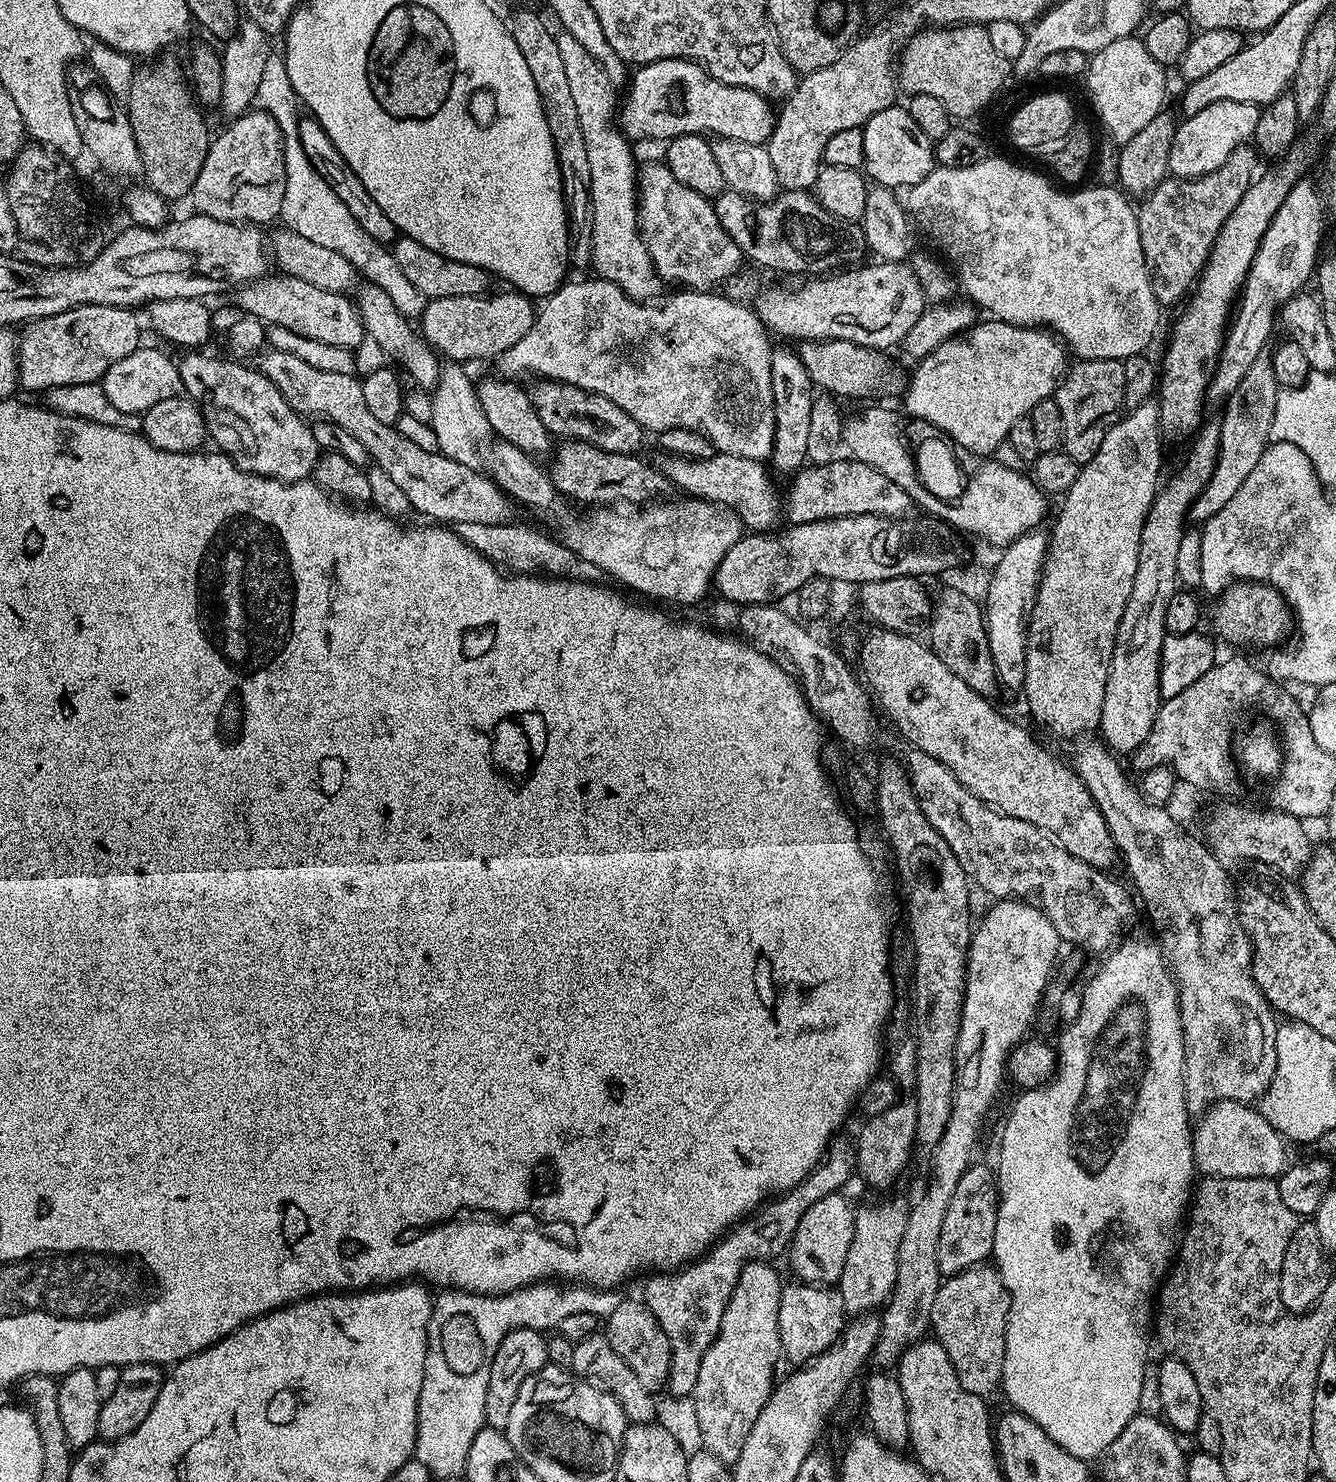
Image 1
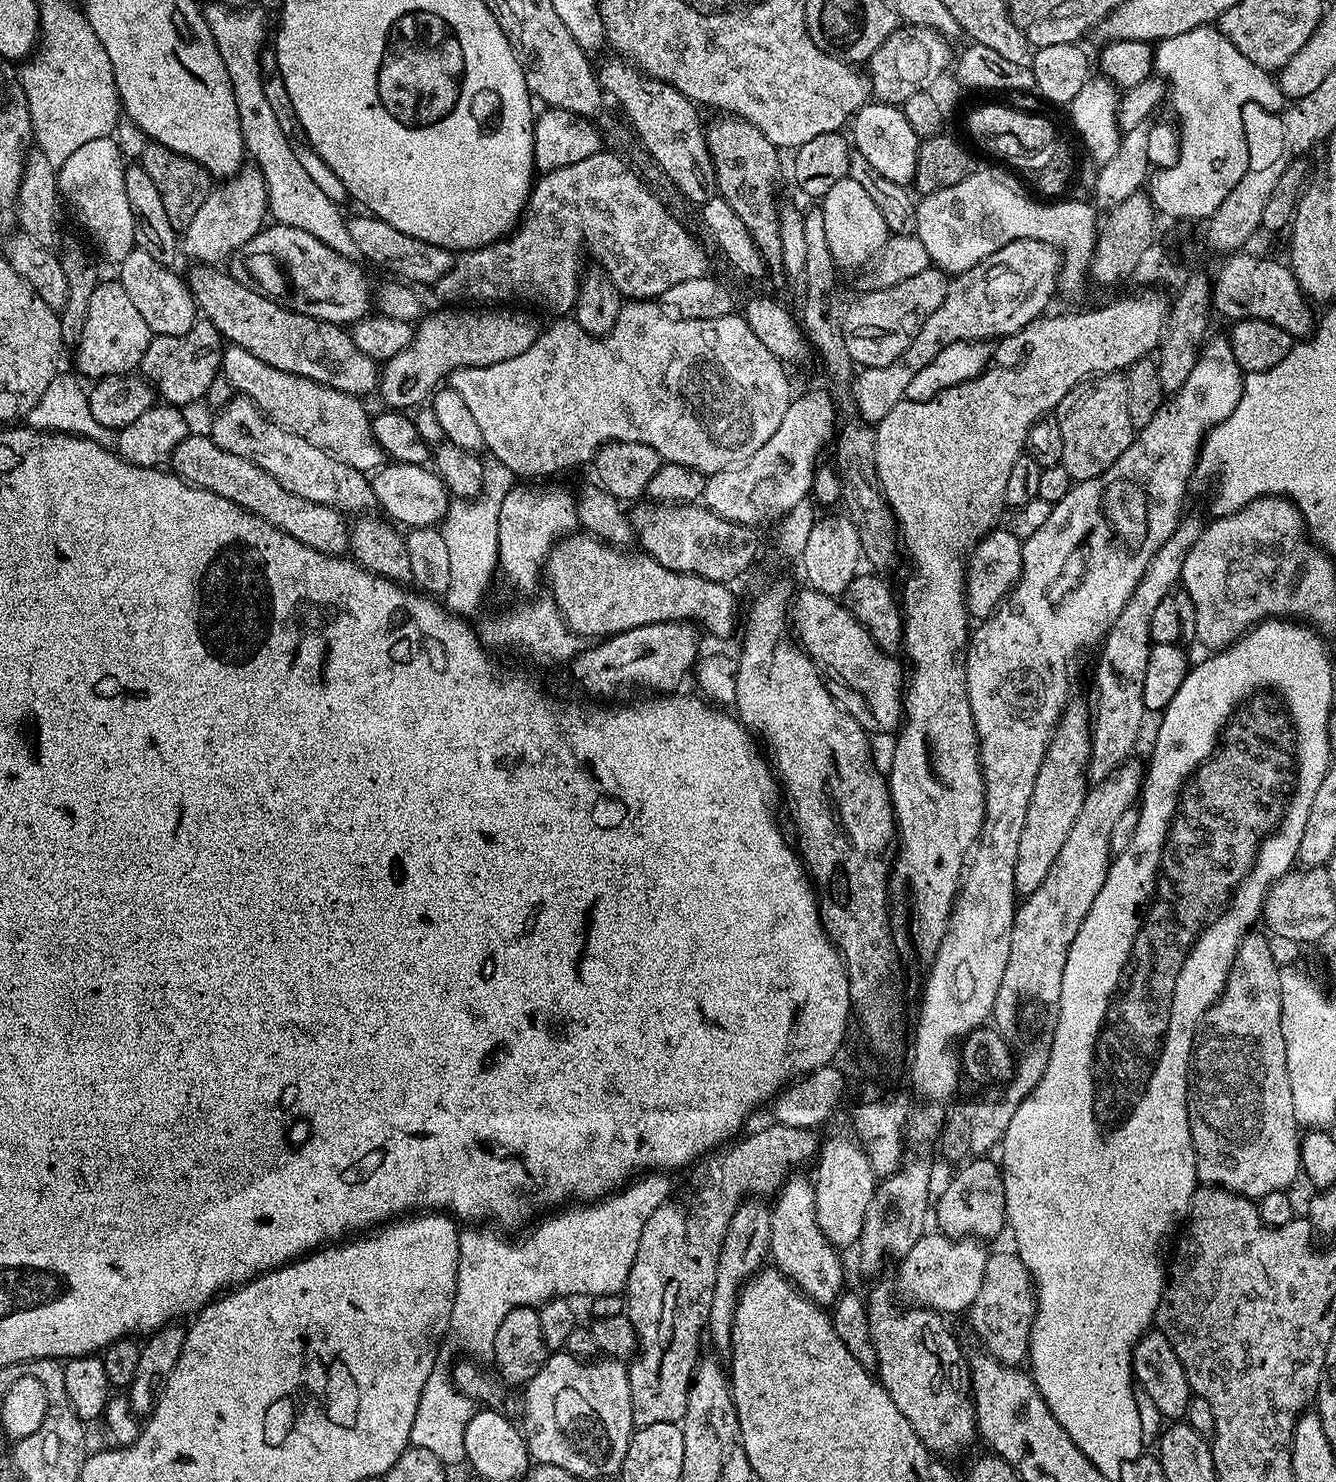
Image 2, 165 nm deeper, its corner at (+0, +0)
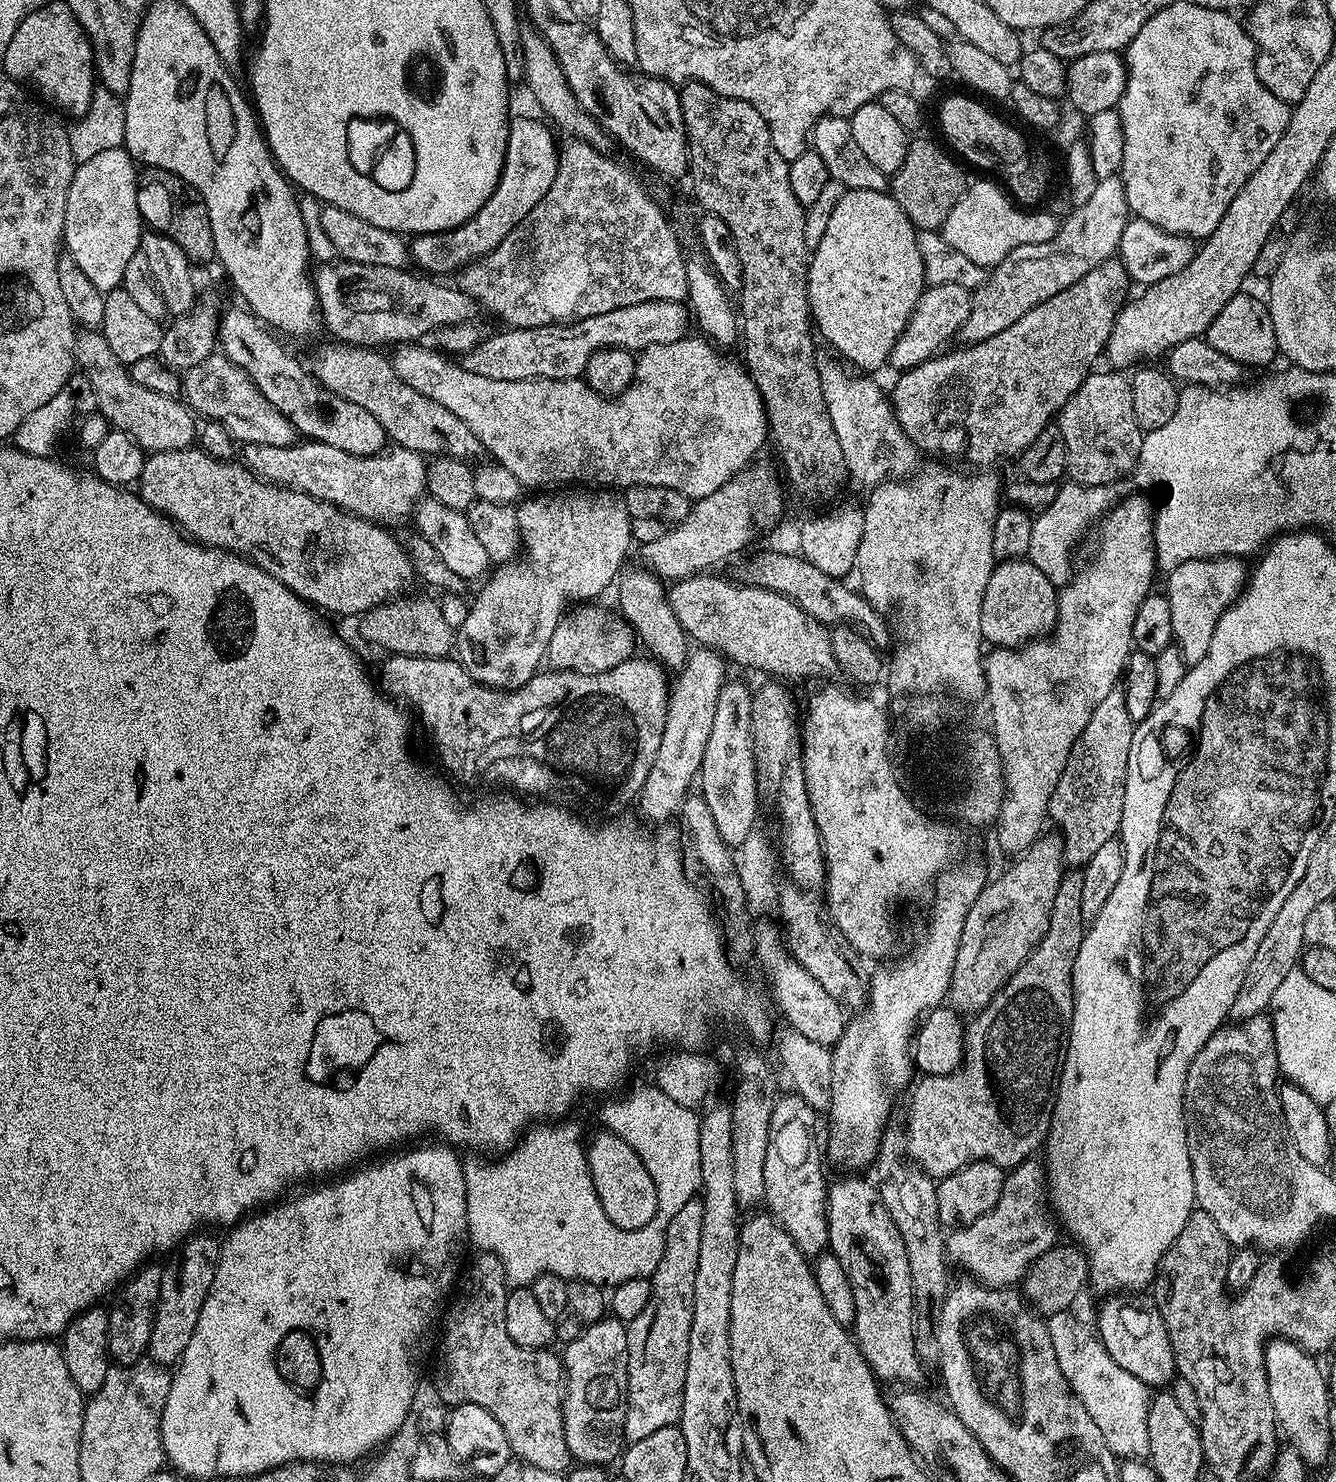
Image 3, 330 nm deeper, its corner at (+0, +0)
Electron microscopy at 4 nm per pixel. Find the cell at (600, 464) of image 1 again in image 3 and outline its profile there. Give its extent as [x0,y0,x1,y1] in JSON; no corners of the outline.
[742,552,894,649]

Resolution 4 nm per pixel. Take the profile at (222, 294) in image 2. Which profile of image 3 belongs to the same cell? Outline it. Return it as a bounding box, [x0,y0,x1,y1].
[310,342,482,461]

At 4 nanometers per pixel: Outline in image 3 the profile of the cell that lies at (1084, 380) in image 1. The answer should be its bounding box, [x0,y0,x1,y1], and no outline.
[1058,370,1144,484]

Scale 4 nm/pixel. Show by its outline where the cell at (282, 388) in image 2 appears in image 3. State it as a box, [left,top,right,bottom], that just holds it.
[182,354,297,446]

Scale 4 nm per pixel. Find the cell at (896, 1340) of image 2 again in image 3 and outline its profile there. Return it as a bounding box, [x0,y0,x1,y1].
[828,1180,925,1386]

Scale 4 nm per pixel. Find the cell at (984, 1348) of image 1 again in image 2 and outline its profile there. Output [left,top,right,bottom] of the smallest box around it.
[966,1251,1036,1366]

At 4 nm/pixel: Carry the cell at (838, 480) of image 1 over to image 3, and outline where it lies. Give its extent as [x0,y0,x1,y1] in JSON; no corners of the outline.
[982,558,1058,648]

